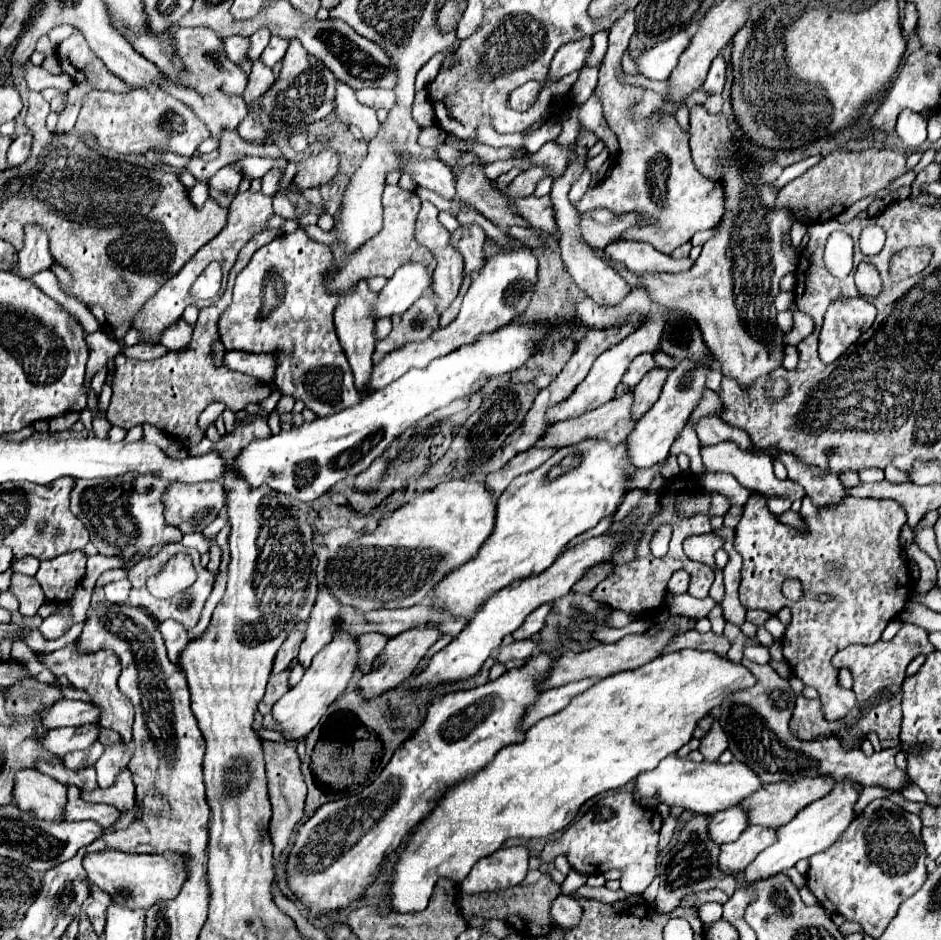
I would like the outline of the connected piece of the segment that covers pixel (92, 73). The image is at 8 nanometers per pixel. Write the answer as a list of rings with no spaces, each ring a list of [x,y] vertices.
[[[74,32],[58,46],[58,60],[62,72],[68,72],[74,82],[88,82],[94,90],[110,90],[110,92],[130,92],[132,86],[114,76],[100,58],[88,48],[84,36]]]

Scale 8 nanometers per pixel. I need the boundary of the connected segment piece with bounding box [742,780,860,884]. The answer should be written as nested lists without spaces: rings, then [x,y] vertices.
[[[852,780],[838,782],[828,796],[806,806],[802,812],[798,812],[798,816],[794,816],[788,824],[784,824],[776,830],[776,842],[770,844],[766,850],[762,850],[756,856],[756,860],[742,872],[744,880],[750,884],[758,882],[758,880],[766,880],[770,876],[776,876],[776,874],[792,868],[798,860],[810,858],[812,854],[822,852],[828,846],[832,846],[840,838],[840,834],[848,828],[848,824],[854,820],[854,804],[856,804],[858,796],[860,796],[860,792],[856,790],[856,784]]]

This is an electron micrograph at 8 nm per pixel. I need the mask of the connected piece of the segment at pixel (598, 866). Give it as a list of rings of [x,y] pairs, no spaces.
[[[616,792],[616,794],[608,794],[604,798],[600,798],[576,824],[572,824],[560,840],[556,842],[548,842],[544,852],[542,852],[542,860],[544,862],[552,862],[556,854],[566,852],[568,854],[568,862],[570,866],[580,872],[580,874],[604,874],[608,870],[622,870],[622,890],[626,894],[642,894],[648,884],[654,880],[656,876],[656,846],[658,846],[658,834],[662,828],[662,816],[656,808],[644,808],[640,806],[640,802],[634,798],[632,792]]]

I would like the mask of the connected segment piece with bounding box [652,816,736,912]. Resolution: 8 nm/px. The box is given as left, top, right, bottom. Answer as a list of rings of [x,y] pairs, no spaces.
[[[694,816],[692,820],[688,820],[688,824],[684,826],[684,830],[680,830],[678,834],[678,842],[676,846],[664,856],[666,860],[662,864],[658,864],[658,876],[660,880],[660,888],[658,888],[658,896],[652,902],[658,910],[662,912],[672,912],[680,900],[694,890],[708,890],[708,888],[720,888],[724,894],[732,896],[736,890],[736,880],[730,876],[722,876],[718,872],[718,852],[720,846],[714,844],[708,838],[706,832],[708,826],[708,818],[706,816]]]

